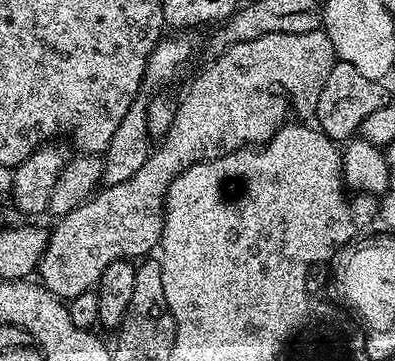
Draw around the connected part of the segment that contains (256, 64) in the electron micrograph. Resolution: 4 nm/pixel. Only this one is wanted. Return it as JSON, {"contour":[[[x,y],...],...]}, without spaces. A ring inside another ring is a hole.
{"contour":[[[321,30],[309,34],[265,34],[222,51],[192,82],[187,97],[178,101],[173,122],[162,137],[163,145],[148,155],[145,166],[133,178],[106,185],[80,208],[54,221],[55,229],[50,229],[37,269],[43,287],[54,296],[74,302],[77,294],[90,292],[98,285],[109,262],[154,253],[163,237],[163,211],[173,178],[203,160],[266,144],[276,130],[288,123],[287,112],[314,117],[321,86],[325,86],[325,78],[329,78],[329,70],[337,62],[333,42]]]}

